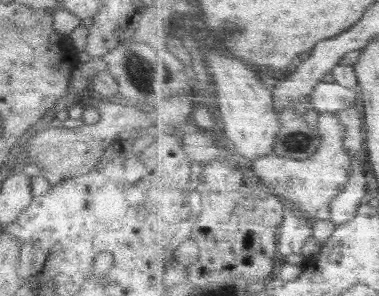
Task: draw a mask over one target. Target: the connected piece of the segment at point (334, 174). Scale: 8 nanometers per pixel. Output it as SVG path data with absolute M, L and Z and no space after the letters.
M332 112L319 113L318 129L323 137L318 152L307 160L296 161L276 154L268 158L260 158L254 163L254 171L274 193L297 204L302 211L310 213L310 217L330 219L334 200L346 189L350 182L350 170L353 170L352 156L345 147L347 128L338 115Z

